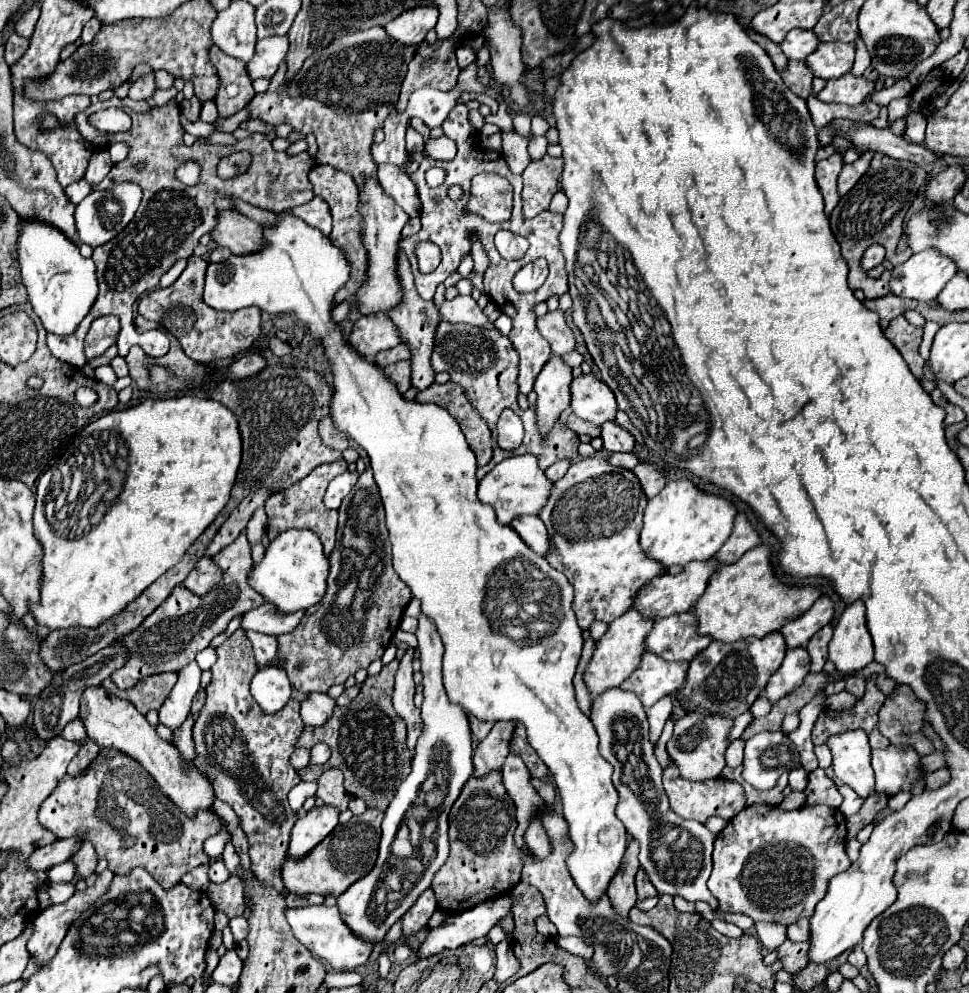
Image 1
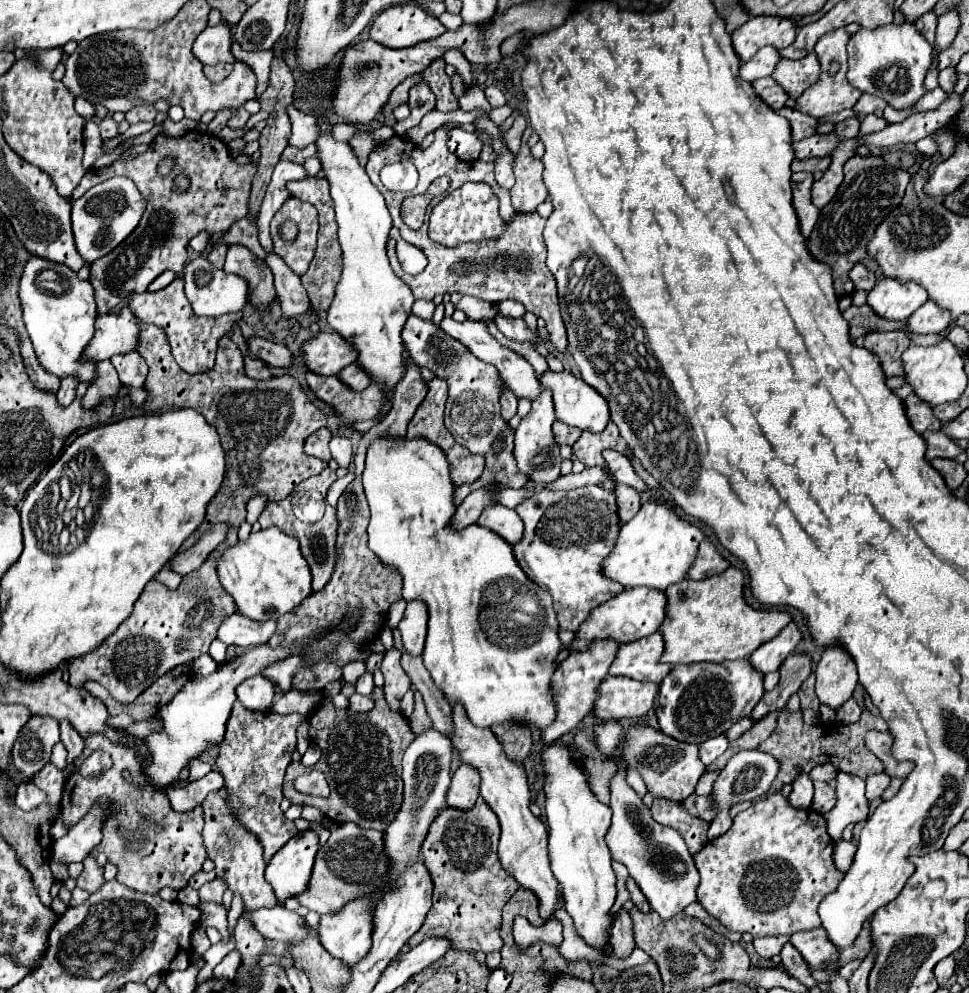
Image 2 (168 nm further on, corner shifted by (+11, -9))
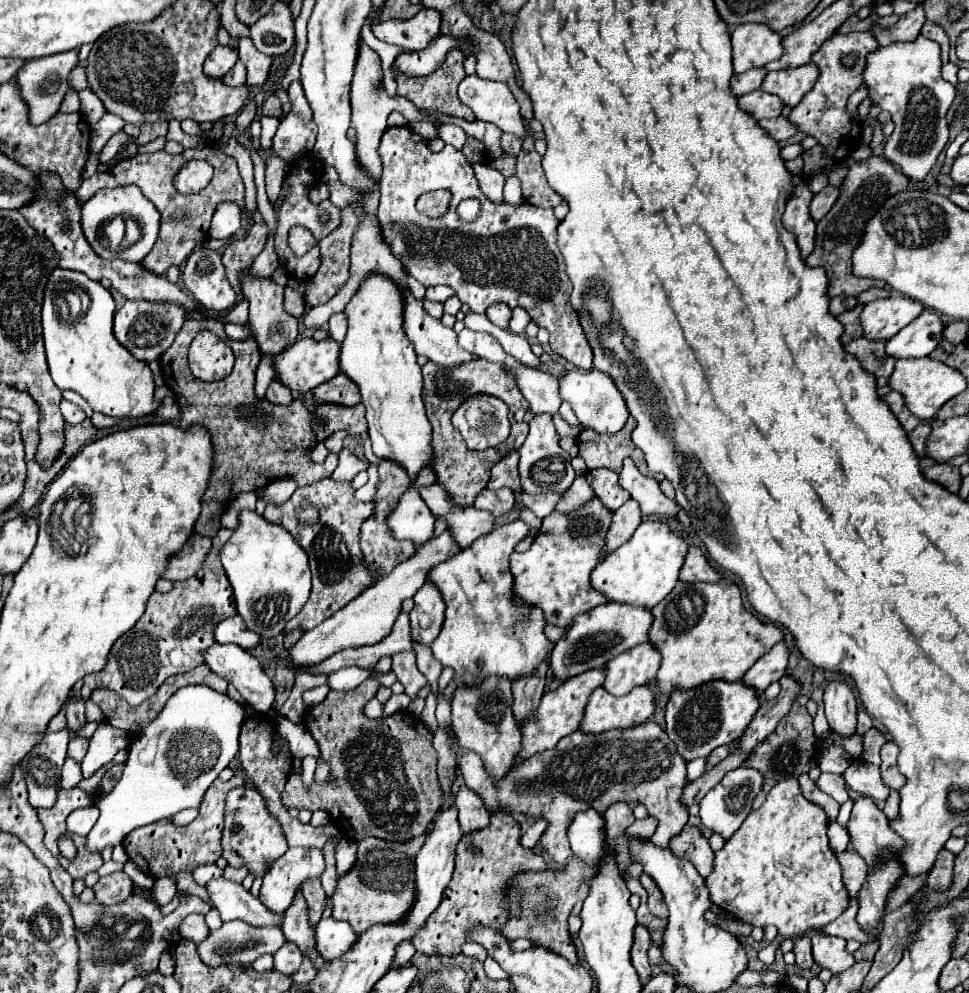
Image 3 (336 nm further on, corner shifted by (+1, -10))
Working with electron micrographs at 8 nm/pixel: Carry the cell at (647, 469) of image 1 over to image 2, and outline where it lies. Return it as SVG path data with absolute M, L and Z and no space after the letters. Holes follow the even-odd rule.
M618 485L616 487L616 503L618 503L618 517L620 525L628 523L640 509L640 495L632 491L632 487Z

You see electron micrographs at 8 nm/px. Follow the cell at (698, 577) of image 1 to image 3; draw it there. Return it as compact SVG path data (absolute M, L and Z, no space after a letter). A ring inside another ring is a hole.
M610 602L600 604L594 610L578 616L570 624L570 628L566 628L566 636L556 642L556 646L550 654L550 668L552 668L556 678L568 680L580 672L604 666L608 660L612 660L614 656L618 656L624 650L630 650L642 642L648 642L650 638L646 636L646 632L650 632L650 608L630 608L630 604L610 604Z

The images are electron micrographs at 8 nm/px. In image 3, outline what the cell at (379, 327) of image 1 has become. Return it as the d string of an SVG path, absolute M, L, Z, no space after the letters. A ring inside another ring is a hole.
M328 336L324 340L302 338L276 356L276 360L274 360L276 378L280 378L282 384L286 384L290 390L296 390L296 392L314 390L314 388L318 388L318 384L324 384L326 380L332 380L336 374L340 374L338 352L340 352L340 344L332 336Z

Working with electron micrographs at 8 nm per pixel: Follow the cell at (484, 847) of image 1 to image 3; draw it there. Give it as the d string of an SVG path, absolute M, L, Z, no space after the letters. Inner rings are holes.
M504 810L492 812L490 824L486 828L482 828L480 832L462 834L456 846L456 868L452 880L444 890L442 904L412 938L416 952L426 956L456 956L462 952L462 944L466 944L470 936L468 932L474 932L478 928L494 928L502 932L502 926L506 926L506 920L510 918L510 880L532 870L546 870L544 858L520 844L520 824L512 818L512 814Z

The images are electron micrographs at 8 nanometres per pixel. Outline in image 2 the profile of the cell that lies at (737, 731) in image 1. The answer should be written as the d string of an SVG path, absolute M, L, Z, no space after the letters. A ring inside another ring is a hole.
M720 735L720 737L716 737L716 739L708 739L706 743L702 743L698 755L700 755L700 761L702 761L704 765L710 765L710 763L716 761L726 749L728 749L728 739L726 739L726 735Z

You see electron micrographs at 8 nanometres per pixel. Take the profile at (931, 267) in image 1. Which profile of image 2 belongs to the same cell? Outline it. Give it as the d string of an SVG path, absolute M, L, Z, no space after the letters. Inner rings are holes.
M880 279L868 293L868 305L872 311L890 321L906 321L918 307L928 301L928 293L914 283L900 285L896 279Z

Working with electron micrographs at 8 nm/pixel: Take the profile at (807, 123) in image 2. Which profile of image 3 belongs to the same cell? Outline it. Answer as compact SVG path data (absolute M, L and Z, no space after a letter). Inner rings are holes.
M778 116L778 118L772 118L772 120L762 120L760 124L770 134L774 134L774 138L778 138L780 142L792 138L794 134L798 134L798 126L794 122L790 122L786 116Z

